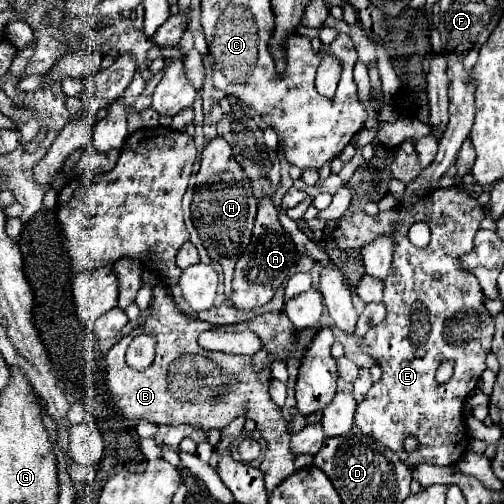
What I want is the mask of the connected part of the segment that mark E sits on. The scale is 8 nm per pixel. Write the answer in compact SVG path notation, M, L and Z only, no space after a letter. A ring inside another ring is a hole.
M450 188L450 190L434 190L430 194L424 194L418 202L410 206L398 204L394 210L380 212L378 216L356 212L352 216L342 218L338 228L334 230L334 240L340 246L340 250L360 252L380 234L392 234L394 240L392 270L384 280L386 318L382 320L382 324L374 326L364 336L364 352L378 360L382 368L382 380L376 382L368 390L366 398L358 404L356 426L364 430L364 434L378 438L380 442L384 442L384 446L398 452L402 462L408 464L410 468L424 462L436 466L450 466L464 456L470 444L468 430L462 420L462 404L466 396L478 386L480 374L486 370L486 354L490 352L490 342L494 336L494 318L484 306L484 294L480 290L480 284L472 274L458 268L458 258L468 250L472 250L474 236L480 230L480 222L484 220L484 216L486 208L482 208L476 202L476 198L468 196L458 188ZM416 222L426 222L432 232L432 240L424 250L416 248L408 240L408 230ZM444 360L456 362L454 376L448 384L438 386L434 376ZM408 436L414 436L418 440L418 448L412 454L404 450L404 440Z

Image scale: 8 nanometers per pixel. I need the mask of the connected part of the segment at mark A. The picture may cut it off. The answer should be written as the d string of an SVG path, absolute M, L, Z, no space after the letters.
M260 198L258 200L258 216L256 216L256 226L252 232L252 242L246 246L244 256L238 260L236 270L234 270L234 294L232 302L240 310L252 310L258 306L264 306L272 300L274 292L290 278L296 274L296 264L298 264L300 254L294 248L294 242L288 232L278 222L278 208L270 198Z

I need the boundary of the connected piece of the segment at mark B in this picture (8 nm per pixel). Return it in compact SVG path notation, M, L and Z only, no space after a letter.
M164 282L154 286L154 300L150 314L140 328L148 328L156 334L158 346L150 368L138 372L132 370L126 360L126 348L132 336L124 336L104 358L104 388L112 398L112 404L126 418L142 418L152 424L190 424L202 430L220 430L228 426L230 420L246 416L256 422L258 432L268 442L260 470L264 472L267 494L296 472L294 458L290 450L290 430L278 404L272 402L268 394L270 384L270 356L290 356L296 346L294 326L284 312L270 312L256 316L252 322L244 324L252 332L262 332L262 350L252 356L234 356L222 352L202 350L198 344L198 334L206 330L216 330L216 326L194 320L184 314L172 300Z

